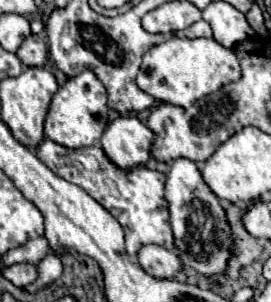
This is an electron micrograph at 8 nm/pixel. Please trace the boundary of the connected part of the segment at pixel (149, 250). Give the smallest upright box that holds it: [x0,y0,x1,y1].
[138,244,182,278]

